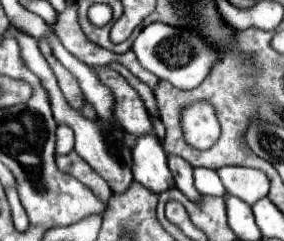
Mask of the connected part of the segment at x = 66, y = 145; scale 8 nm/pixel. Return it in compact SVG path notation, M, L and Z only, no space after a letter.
M57 126L57 154L69 154L73 150L73 132L69 126Z

